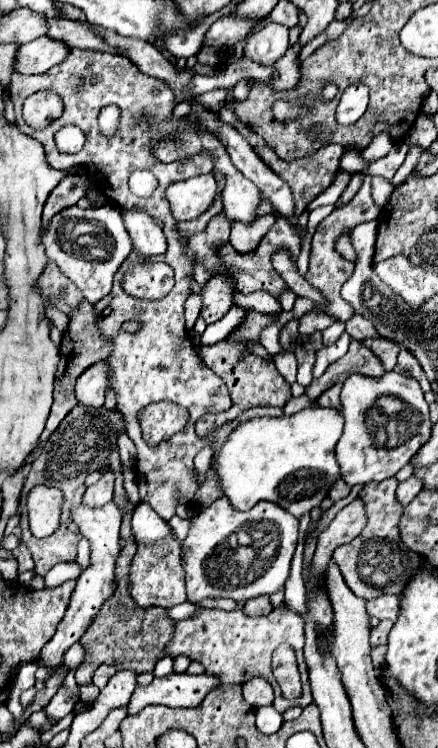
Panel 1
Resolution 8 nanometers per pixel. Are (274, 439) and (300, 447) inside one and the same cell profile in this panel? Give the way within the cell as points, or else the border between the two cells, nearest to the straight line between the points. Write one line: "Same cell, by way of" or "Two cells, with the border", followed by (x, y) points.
Same cell, by way of (287, 444)

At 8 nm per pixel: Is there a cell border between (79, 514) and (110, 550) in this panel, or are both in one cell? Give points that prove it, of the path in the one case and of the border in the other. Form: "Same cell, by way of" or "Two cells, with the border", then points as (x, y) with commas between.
Same cell, by way of (110, 544)

